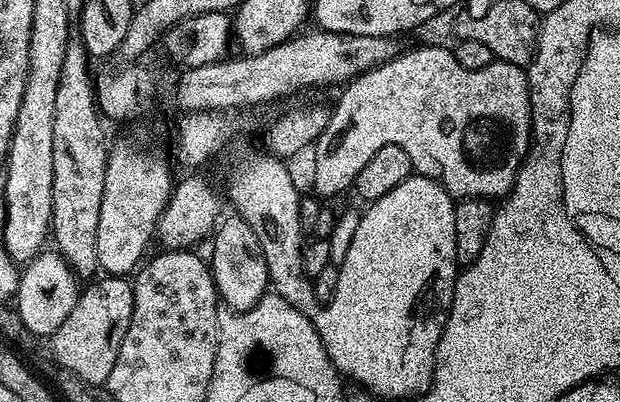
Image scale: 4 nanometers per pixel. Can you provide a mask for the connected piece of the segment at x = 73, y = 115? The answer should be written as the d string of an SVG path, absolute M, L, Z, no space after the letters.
M82 41L68 42L65 64L61 64L61 80L57 84L57 100L53 104L53 208L50 233L53 235L53 242L55 238L54 249L80 280L94 279L99 270L97 224L101 220L101 200L105 192L105 168L109 153L109 141L107 142L107 134L103 131L105 122L101 117L99 104L95 101L95 78L91 74L90 64L92 65Z

